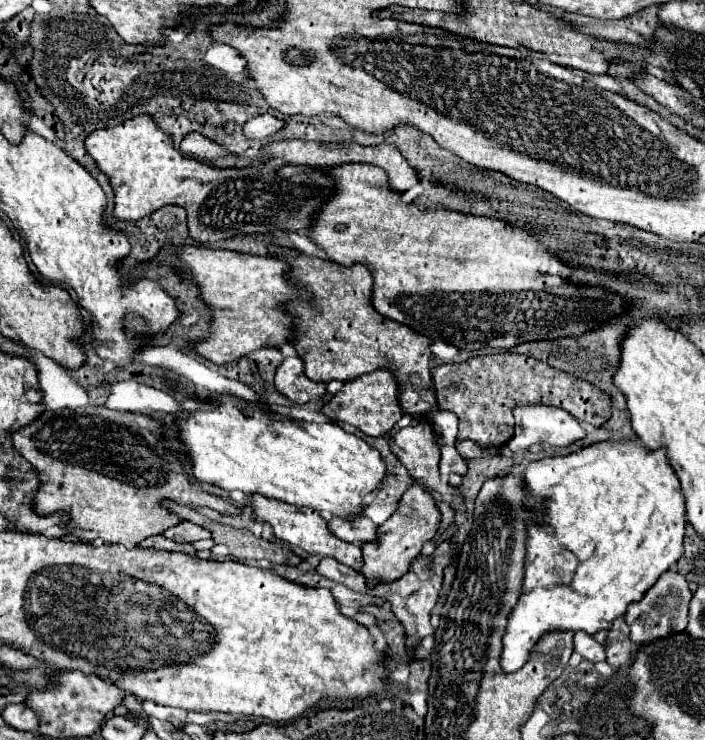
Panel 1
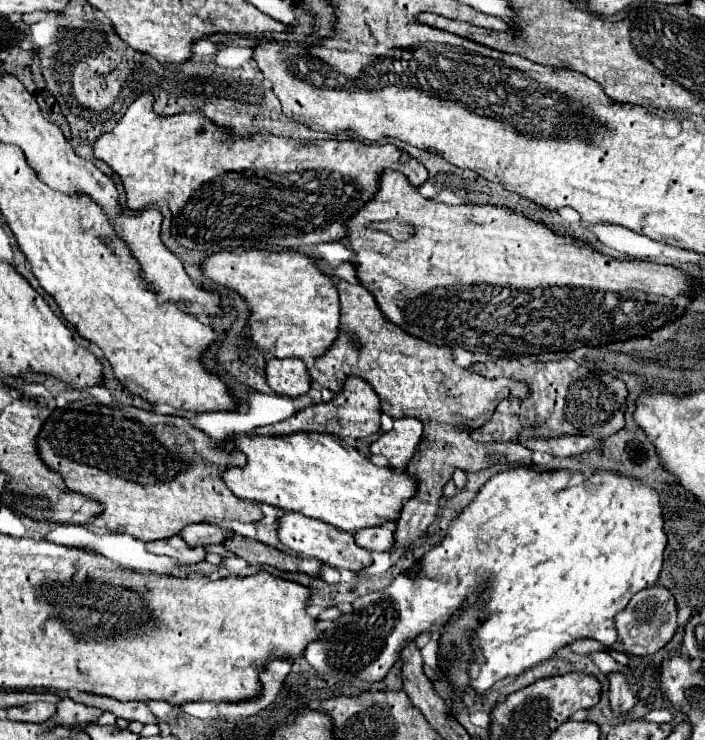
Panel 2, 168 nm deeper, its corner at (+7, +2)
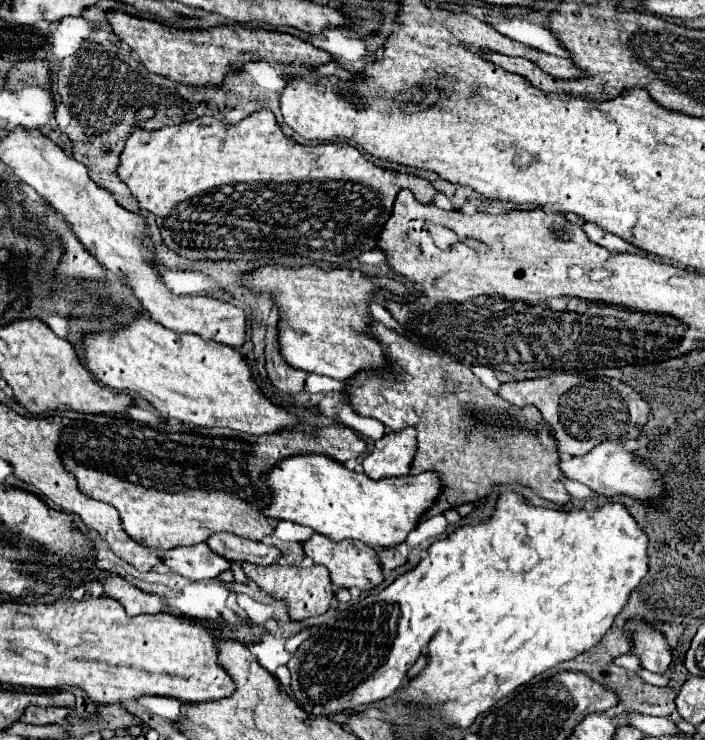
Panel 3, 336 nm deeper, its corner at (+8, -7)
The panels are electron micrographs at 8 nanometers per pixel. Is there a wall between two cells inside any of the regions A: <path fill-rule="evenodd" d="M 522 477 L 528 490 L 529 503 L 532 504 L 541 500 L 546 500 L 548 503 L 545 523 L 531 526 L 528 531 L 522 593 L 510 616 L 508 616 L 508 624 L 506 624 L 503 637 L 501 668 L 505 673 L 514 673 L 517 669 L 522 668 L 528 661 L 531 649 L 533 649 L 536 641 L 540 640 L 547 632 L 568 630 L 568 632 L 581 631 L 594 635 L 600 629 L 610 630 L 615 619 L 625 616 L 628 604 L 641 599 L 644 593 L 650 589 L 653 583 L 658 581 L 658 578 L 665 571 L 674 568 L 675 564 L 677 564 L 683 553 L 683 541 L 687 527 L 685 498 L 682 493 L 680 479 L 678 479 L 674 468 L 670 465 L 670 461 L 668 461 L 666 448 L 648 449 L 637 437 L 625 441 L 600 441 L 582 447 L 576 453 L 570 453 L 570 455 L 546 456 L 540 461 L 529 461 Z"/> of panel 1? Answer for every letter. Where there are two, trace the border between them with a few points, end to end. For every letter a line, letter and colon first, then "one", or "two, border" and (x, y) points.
A: one

